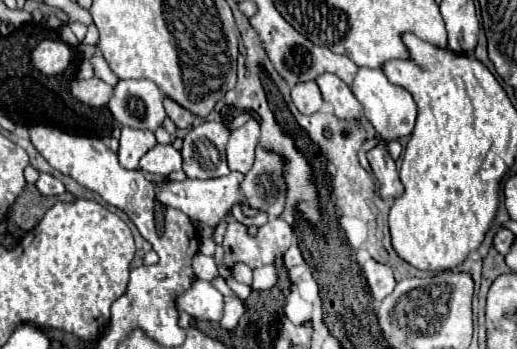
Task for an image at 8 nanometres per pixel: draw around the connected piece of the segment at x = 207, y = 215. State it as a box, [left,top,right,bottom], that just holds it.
[154,171,256,229]

